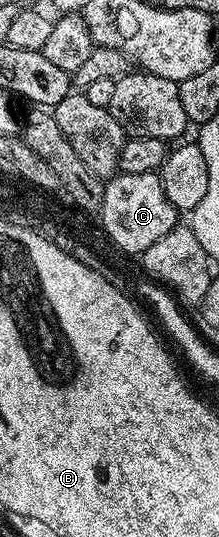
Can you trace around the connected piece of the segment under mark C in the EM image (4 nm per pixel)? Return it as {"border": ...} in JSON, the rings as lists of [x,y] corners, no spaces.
{"border":[[[155,171],[125,175],[117,173],[104,183],[104,196],[100,206],[99,226],[116,251],[125,255],[139,257],[144,254],[158,237],[166,237],[170,229],[178,225],[178,212],[170,205],[170,197],[166,197],[166,189],[162,189],[162,181]]]}

